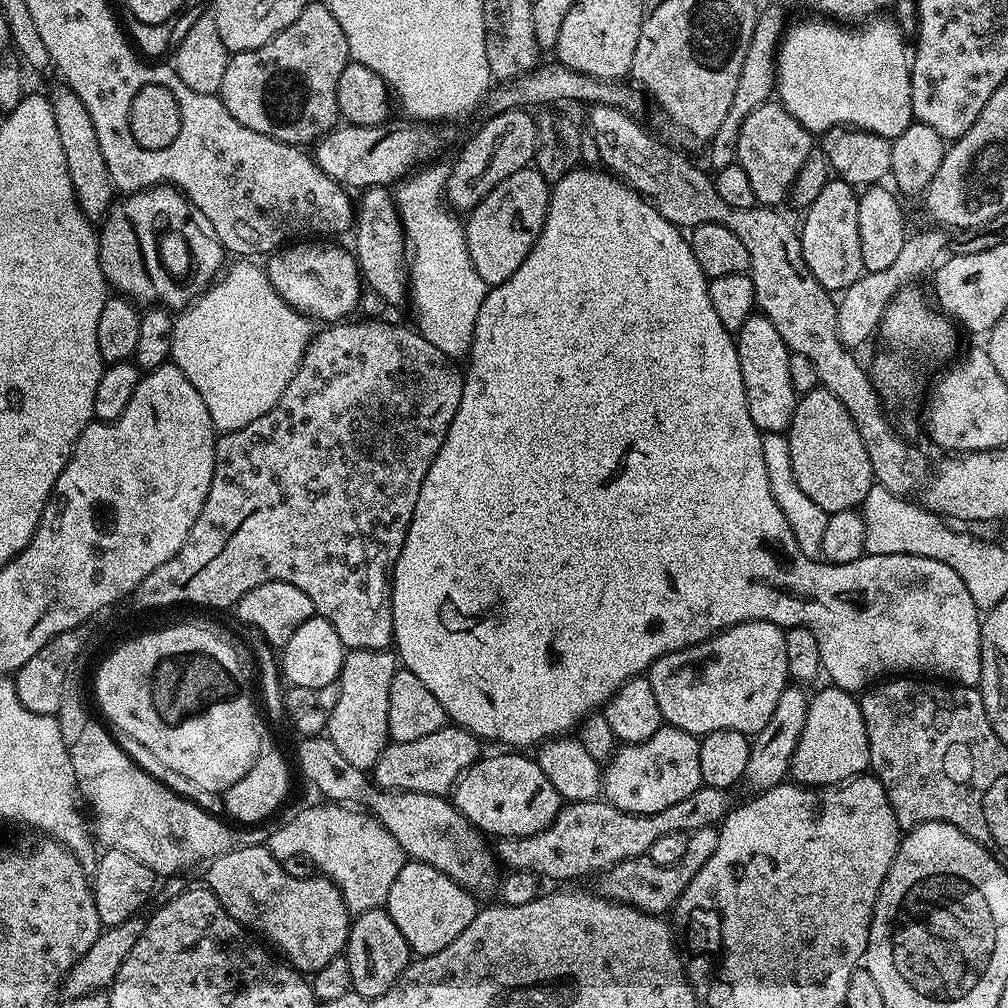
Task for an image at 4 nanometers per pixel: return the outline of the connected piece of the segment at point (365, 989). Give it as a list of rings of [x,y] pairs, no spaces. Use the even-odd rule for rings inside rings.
[[[383,907],[372,908],[357,915],[348,929],[346,955],[352,979],[351,991],[369,998],[386,994],[410,963],[410,949],[402,930],[394,926],[394,918]]]

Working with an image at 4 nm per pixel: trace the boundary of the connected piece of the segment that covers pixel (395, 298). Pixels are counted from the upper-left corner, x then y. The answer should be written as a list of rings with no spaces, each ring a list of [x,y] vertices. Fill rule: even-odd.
[[[377,186],[367,189],[364,196],[354,208],[354,233],[356,232],[356,248],[354,255],[360,265],[360,275],[388,304],[405,303],[410,292],[410,256],[406,251],[406,235],[404,224],[400,221],[400,209],[396,206],[393,193],[387,187]]]

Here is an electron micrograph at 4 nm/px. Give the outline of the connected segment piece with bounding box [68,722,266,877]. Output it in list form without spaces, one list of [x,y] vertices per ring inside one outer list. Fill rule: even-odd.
[[[90,722],[78,742],[70,745],[68,753],[74,766],[79,795],[88,799],[96,815],[95,839],[105,849],[117,848],[126,854],[134,854],[138,862],[160,877],[184,872],[195,864],[207,865],[239,844],[265,843],[266,832],[263,827],[249,827],[241,831],[244,833],[239,836],[231,823],[210,815],[193,800],[162,786],[162,782],[136,765],[124,753],[115,735],[103,723],[100,724]]]

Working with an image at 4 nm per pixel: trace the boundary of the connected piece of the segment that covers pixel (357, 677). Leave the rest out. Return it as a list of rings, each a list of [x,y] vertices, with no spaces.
[[[352,650],[344,657],[340,671],[338,702],[327,713],[326,735],[330,742],[350,762],[365,770],[375,769],[378,758],[388,747],[388,715],[390,714],[390,682],[398,671],[395,651]]]

